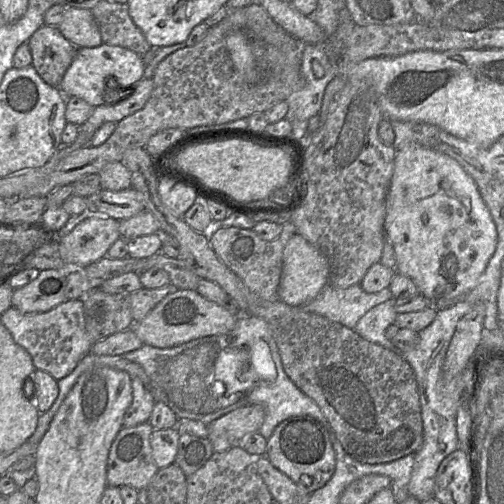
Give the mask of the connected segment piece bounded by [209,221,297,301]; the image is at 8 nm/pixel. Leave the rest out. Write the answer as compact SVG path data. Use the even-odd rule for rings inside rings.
M291 221L281 226L279 237L273 241L263 240L252 229L238 227L211 229L209 233L210 245L219 259L241 278L253 293L266 301L279 299L278 288L283 268L284 249L289 239L297 233Z

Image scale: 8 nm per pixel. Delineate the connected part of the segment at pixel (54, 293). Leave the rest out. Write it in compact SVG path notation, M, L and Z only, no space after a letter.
M48 269L39 272L36 279L14 289L11 304L22 313L47 312L66 299L66 270Z

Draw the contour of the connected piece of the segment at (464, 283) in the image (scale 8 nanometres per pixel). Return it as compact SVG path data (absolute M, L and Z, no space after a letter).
M417 144L396 151L386 196L384 233L395 251L396 271L410 278L431 303L457 298L475 287L497 244L495 224L474 179L455 159Z

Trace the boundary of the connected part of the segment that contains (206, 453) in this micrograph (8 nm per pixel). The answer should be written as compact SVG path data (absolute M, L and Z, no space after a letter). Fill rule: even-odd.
M183 433L179 435L174 464L181 468L186 477L191 476L204 466L213 453L210 439Z

